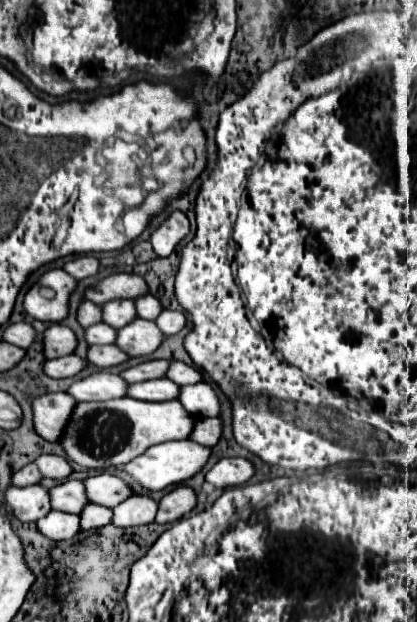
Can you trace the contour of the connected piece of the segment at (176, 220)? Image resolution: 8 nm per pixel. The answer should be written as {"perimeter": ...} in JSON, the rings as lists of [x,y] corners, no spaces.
{"perimeter":[[[175,210],[169,214],[169,218],[153,232],[151,236],[151,244],[153,244],[153,250],[159,254],[159,256],[169,256],[177,244],[189,234],[189,220],[183,212]]]}

